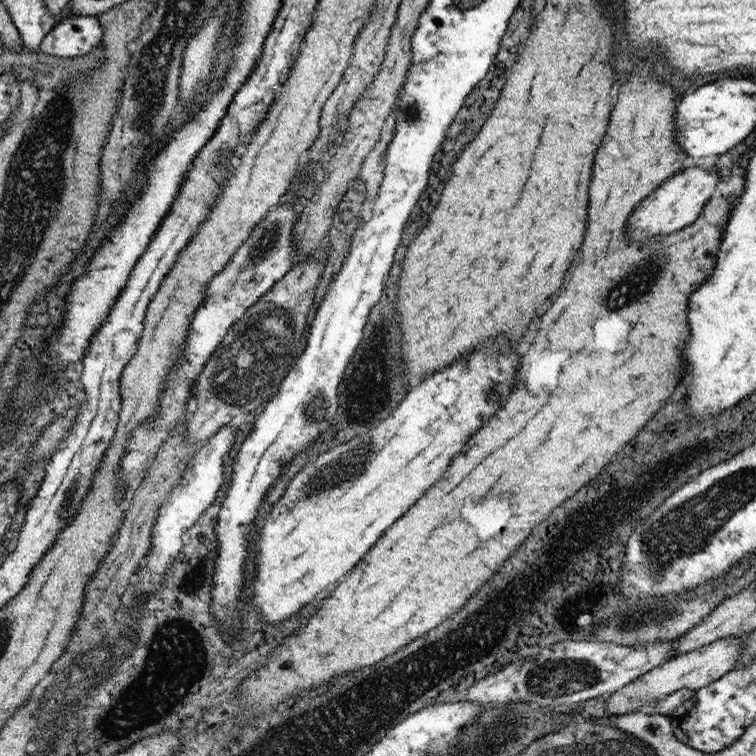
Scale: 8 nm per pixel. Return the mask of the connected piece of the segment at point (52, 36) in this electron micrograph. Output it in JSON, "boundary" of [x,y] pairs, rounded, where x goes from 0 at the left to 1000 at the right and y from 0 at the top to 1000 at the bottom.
{"boundary":[[[85,17],[53,63],[58,71],[82,77],[111,75],[135,50],[135,34],[128,22],[94,21]]]}

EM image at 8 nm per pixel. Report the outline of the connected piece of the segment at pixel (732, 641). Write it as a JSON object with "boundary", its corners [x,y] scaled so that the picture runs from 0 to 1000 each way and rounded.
{"boundary":[[[984,837],[978,844],[958,844],[942,849],[942,853],[929,854],[926,858],[902,865],[899,869],[892,869],[885,876],[857,886],[816,915],[802,921],[803,947],[844,943],[847,937],[868,930],[897,913],[909,911],[921,917],[923,913],[943,905],[942,902],[947,902],[970,886],[975,870],[978,870],[978,864],[983,860],[984,848],[991,841],[993,841],[993,837]]]}

